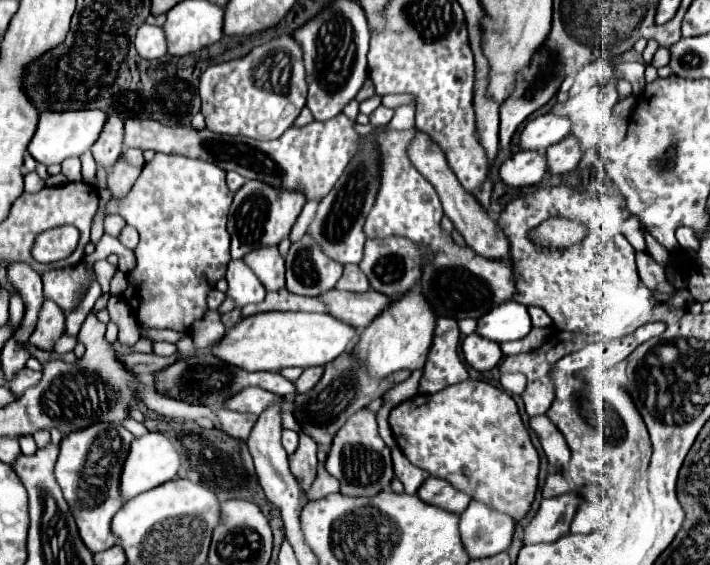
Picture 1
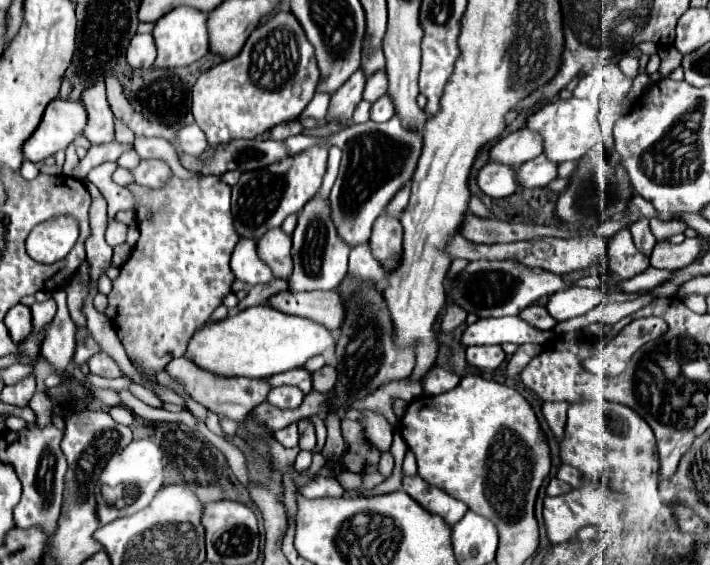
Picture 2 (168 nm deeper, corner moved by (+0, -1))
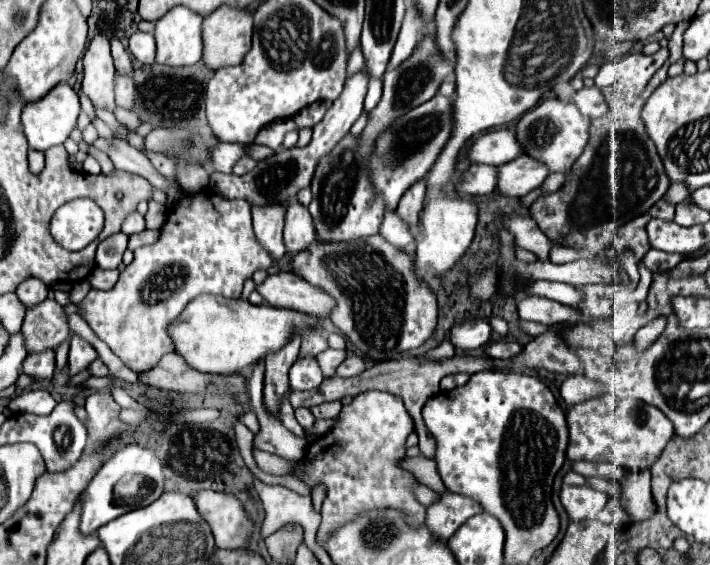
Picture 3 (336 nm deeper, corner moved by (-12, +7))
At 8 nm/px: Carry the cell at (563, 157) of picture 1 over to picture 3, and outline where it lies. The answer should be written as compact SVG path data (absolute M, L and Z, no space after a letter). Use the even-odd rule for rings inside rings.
M526 154L520 156L518 160L502 164L498 172L500 172L498 190L506 196L516 196L516 198L526 196L530 190L542 186L542 182L550 174L544 162L534 160Z

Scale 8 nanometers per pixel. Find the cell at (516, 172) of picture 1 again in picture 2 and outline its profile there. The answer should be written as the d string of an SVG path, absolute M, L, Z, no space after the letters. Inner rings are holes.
M488 162L476 174L478 188L490 198L506 198L518 190L516 174L510 166Z

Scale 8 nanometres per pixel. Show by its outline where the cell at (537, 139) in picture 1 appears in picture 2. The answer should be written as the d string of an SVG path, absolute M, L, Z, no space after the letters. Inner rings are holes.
M516 130L504 138L500 138L490 150L490 162L506 164L506 166L520 166L532 158L536 158L542 152L542 138L528 130Z

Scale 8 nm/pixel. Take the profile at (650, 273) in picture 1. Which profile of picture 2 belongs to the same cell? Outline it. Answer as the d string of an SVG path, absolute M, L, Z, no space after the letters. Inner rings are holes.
M640 218L638 222L634 222L634 224L630 226L630 232L632 232L632 236L634 236L636 246L638 246L644 254L650 254L652 248L654 248L654 244L656 244L656 238L654 238L654 234L652 234L652 230L650 230L648 218Z

